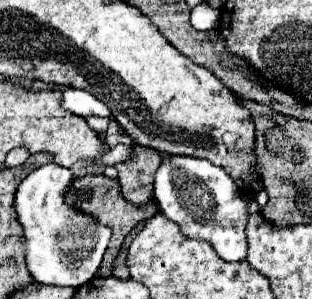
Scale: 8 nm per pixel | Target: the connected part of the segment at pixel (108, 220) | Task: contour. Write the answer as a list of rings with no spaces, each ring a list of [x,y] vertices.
[[[85,176],[85,178],[79,178],[75,180],[73,188],[69,190],[71,198],[67,198],[73,206],[81,208],[83,212],[91,214],[93,218],[97,218],[101,224],[107,224],[113,228],[113,236],[111,236],[111,242],[109,242],[109,248],[105,252],[105,258],[103,258],[103,264],[97,272],[97,276],[109,276],[111,274],[111,264],[115,260],[115,256],[119,254],[121,250],[121,244],[125,240],[125,236],[141,222],[141,220],[149,220],[151,216],[155,216],[159,212],[159,206],[151,200],[149,204],[143,204],[143,206],[135,206],[131,202],[127,202],[121,194],[121,184],[117,180],[111,180],[107,176]]]

